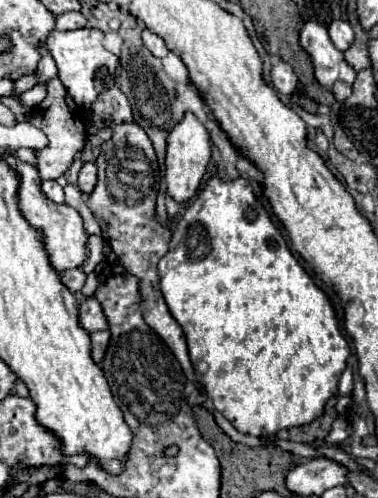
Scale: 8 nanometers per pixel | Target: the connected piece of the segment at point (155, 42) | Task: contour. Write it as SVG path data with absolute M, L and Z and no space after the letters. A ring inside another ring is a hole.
M144 30L144 32L142 32L142 40L144 40L146 48L148 48L154 56L164 58L164 56L168 54L168 48L166 48L164 40L162 40L158 34L154 34L154 32L150 32L150 30Z

